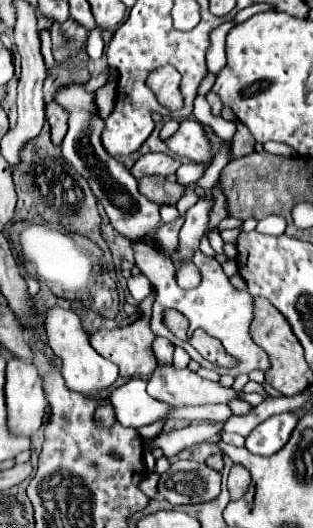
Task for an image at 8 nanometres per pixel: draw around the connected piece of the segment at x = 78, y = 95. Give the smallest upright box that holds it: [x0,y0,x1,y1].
[53,83,159,239]

